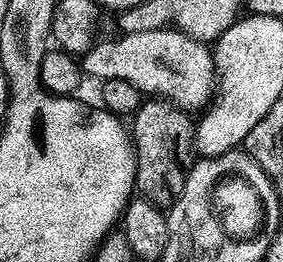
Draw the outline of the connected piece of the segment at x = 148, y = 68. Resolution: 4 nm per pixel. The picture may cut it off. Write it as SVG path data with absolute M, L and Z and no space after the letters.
M163 29L160 31L145 31L144 33L119 34L119 39L106 39L94 44L89 52L81 56L83 72L97 81L115 79L128 81L136 85L143 96L157 97L165 102L182 108L187 113L201 112L213 100L216 94L216 72L211 48L205 42L186 35L183 31Z

